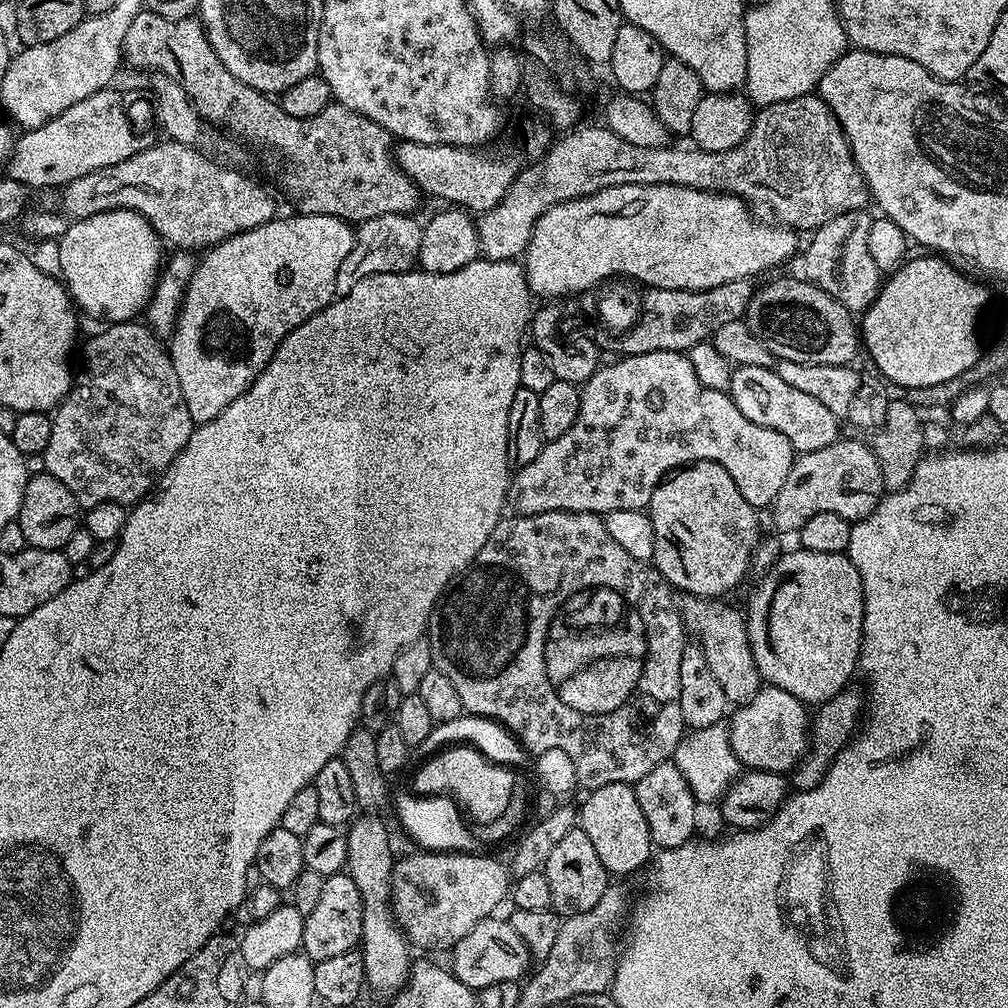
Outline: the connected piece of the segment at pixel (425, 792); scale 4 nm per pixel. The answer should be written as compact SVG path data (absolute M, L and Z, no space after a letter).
M448 746L430 755L416 772L415 791L422 797L451 797L476 824L494 822L510 806L518 776L511 767L488 760L475 746Z

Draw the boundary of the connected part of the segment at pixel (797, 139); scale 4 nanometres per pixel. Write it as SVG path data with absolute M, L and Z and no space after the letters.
M819 95L799 96L759 109L750 134L738 146L715 152L672 142L667 148L634 146L605 126L573 127L543 156L521 167L516 181L489 212L476 220L480 256L485 260L523 257L534 226L546 210L610 186L669 184L703 192L726 192L744 201L759 219L811 233L830 218L869 207L868 183L862 178L838 118Z

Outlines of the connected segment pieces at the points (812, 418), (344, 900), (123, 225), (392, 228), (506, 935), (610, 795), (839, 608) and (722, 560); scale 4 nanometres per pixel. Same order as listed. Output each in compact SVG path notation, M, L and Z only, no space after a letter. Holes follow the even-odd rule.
M736 366L731 369L727 391L732 397L734 406L750 418L750 422L758 422L758 426L766 426L770 430L778 430L790 438L793 449L797 453L821 450L830 446L841 435L841 421L830 414L830 409L822 406L810 394L802 390L794 390L794 386L786 386L782 378L772 368L762 366Z
M347 871L336 872L333 876L325 876L322 882L322 894L314 910L304 917L302 926L302 942L304 955L314 962L322 962L325 958L335 958L338 954L353 951L364 938L364 899L354 886L354 878Z
M119 208L116 211L104 211L102 214L91 215L90 218L77 220L75 219L65 234L63 234L57 241L59 246L59 261L62 267L62 280L72 297L73 303L83 312L83 310L94 318L100 318L105 323L127 323L133 321L136 316L143 313L147 307L148 300L152 296L152 292L156 287L156 279L159 276L159 271L162 267L162 256L160 260L160 248L162 249L162 242L156 231L150 226L144 216L138 214L136 211L128 211L125 208Z
M382 214L378 218L359 221L354 246L338 270L337 293L349 292L367 276L413 271L418 264L418 250L422 246L422 224L416 218L412 214Z
M489 918L478 922L478 926L474 926L450 949L452 955L450 971L458 978L458 982L462 982L470 989L489 988L494 986L494 982L519 981L529 971L530 953L526 942L518 936L517 930L514 930L514 926L507 919L496 919Z
M610 782L610 786L598 786L587 793L584 805L578 808L578 826L594 842L594 850L602 866L613 877L628 876L653 859L654 845L650 838L650 826L638 806L636 789L631 784ZM644 864L644 865L643 865Z
M793 547L793 552L785 551L777 559L776 563L767 569L764 581L752 592L746 607L746 619L748 621L748 637L750 638L750 650L754 654L754 662L760 671L760 679L765 685L773 684L778 690L786 690L786 694L794 694L806 706L819 706L825 704L830 698L834 698L840 692L849 687L848 679L858 672L860 663L860 649L864 647L864 591L862 590L862 578L858 570L854 570L854 562L851 555L839 552L838 554L822 554L818 550L806 550Z
M698 460L695 464L686 464L683 468L671 473L667 478L661 480L660 485L654 490L654 494L650 498L646 509L648 517L654 522L654 554L651 563L664 576L665 580L672 585L673 589L679 590L681 593L690 596L707 596L709 598L727 597L727 592L731 588L736 587L748 572L748 567L753 567L756 549L762 539L760 533L760 520L757 509L750 506L750 502L746 502L746 498L742 498L742 494L738 490L738 486L734 482L734 478L730 478L730 474L726 474L726 470L722 470L722 466L718 466L712 460Z

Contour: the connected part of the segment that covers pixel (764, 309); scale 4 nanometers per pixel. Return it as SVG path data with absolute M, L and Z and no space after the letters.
M784 276L781 280L772 280L753 291L746 323L772 352L776 360L790 362L806 362L807 364L834 364L848 366L856 356L856 347L862 344L858 335L858 324L853 313L848 311L842 302L830 298L826 290L814 286L810 281L792 276Z

